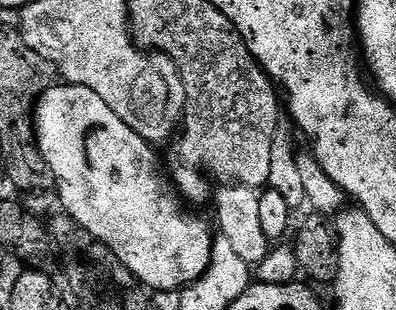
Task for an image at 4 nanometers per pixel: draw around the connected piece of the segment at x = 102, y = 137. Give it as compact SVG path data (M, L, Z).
M59 84L52 86L34 106L34 141L40 155L60 189L63 213L71 218L89 239L101 242L118 262L130 271L149 291L179 290L198 281L214 257L212 230L196 214L180 207L181 199L160 175L156 154L125 122L110 112L110 104L90 92L90 88Z

